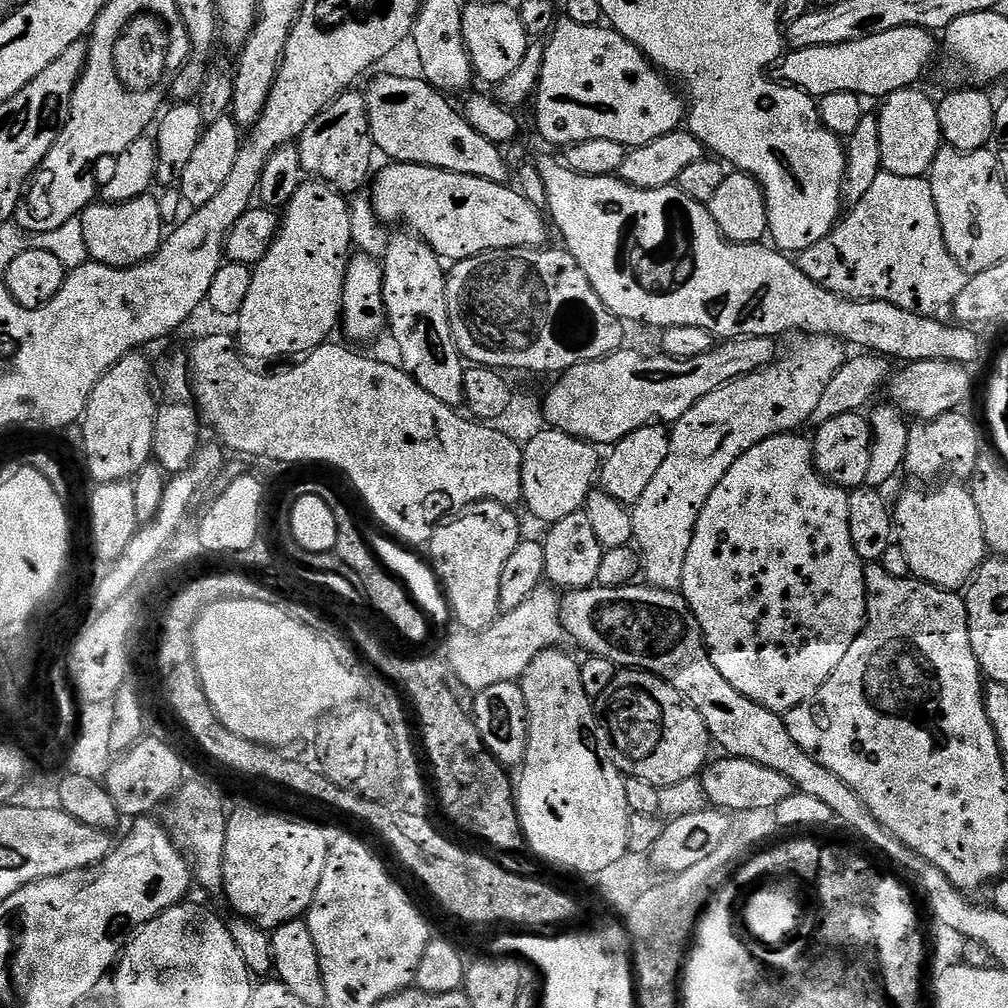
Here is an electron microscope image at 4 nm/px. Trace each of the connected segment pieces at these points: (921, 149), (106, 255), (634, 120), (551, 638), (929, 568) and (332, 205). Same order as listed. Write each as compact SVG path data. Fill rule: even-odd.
M919 87L903 88L883 97L884 104L878 111L880 121L880 145L882 146L883 171L902 174L902 178L927 177L934 158L940 152L942 141L938 126L937 101L931 100Z
M152 194L130 198L130 202L121 204L93 202L80 213L78 219L82 226L82 235L86 238L89 257L97 264L115 268L133 268L144 260L152 259L166 235L158 199Z
M564 18L552 29L544 44L544 61L542 62L542 70L540 71L540 83L534 93L536 128L540 131L541 138L548 144L567 146L569 144L577 144L578 142L590 142L594 138L606 138L607 140L618 142L625 150L641 148L650 142L654 142L654 138L662 138L666 134L677 131L685 123L685 101L682 99L681 93L675 87L672 89L671 86L673 87L669 77L661 74L655 64L649 64L645 56L622 34L618 34L615 28L601 26L600 24L595 24L594 26L578 26L578 22Z
M541 586L534 590L534 594L530 594L530 598L526 598L526 602L522 602L522 606L497 616L490 627L480 632L456 630L448 640L446 664L451 675L462 681L473 694L486 690L486 686L494 686L498 682L519 681L539 652L563 645L563 640L566 640L564 626L560 623L560 601L561 597L551 587Z
M951 483L929 487L932 488L929 492L902 493L900 501L894 504L894 532L898 537L898 547L906 554L906 562L910 562L910 573L915 579L925 580L927 584L939 588L960 590L984 563L986 545L982 534L982 518L978 514L978 506L974 506L971 491L963 483Z
M323 182L301 183L294 198L290 198L280 222L280 230L276 233L275 242L272 243L267 254L252 268L250 290L246 294L246 302L242 302L236 336L239 351L245 357L253 361L272 360L275 356L299 357L301 354L313 352L322 344L329 343L331 336L328 335L335 328L337 331L342 320L344 279L350 253L354 248L350 234L349 207L349 201L333 185Z

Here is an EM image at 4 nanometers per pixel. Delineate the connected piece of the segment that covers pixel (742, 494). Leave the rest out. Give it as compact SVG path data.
M781 434L771 436L758 446L746 450L730 470L714 486L714 494L706 498L706 506L698 514L698 522L694 526L694 538L690 538L690 550L686 550L686 566L682 570L682 595L690 606L694 618L698 618L698 626L704 635L704 644L708 648L714 666L718 666L718 674L738 690L750 702L758 702L758 706L766 706L771 712L786 713L794 706L806 702L819 690L838 670L842 657L854 646L854 638L862 634L868 623L868 588L864 584L865 561L860 559L854 550L854 542L850 542L850 506L848 492L831 480L824 479L816 471L816 463L812 461L812 441L804 434Z

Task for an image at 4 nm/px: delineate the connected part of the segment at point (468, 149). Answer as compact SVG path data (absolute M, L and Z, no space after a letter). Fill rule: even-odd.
M377 75L363 93L368 111L369 135L377 153L385 152L398 164L421 164L447 172L486 178L495 184L508 184L510 168L499 147L491 144L459 111L452 109L447 95L421 78Z

